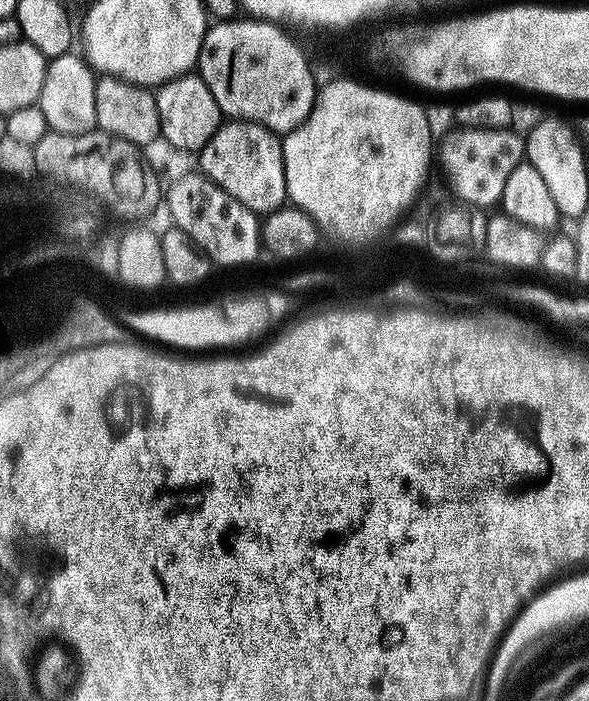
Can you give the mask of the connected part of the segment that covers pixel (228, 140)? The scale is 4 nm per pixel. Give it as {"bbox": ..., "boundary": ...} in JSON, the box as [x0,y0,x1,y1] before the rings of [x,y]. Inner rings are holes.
{"bbox":[199,119,288,214],"boundary":[[[229,119],[221,123],[215,134],[199,149],[199,156],[199,171],[251,212],[271,214],[285,207],[288,191],[284,173],[284,145],[277,133],[261,124],[251,124],[248,120]]]}

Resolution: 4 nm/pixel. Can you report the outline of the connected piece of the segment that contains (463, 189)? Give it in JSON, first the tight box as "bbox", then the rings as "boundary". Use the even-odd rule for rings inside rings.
{"bbox":[438,127,526,201],"boundary":[[[457,127],[453,131],[444,133],[439,141],[438,150],[444,154],[444,159],[438,162],[439,171],[442,172],[448,168],[448,173],[442,176],[443,183],[449,184],[462,200],[468,196],[474,198],[476,194],[478,194],[478,198],[482,198],[486,194],[482,190],[486,188],[490,198],[499,201],[498,186],[494,186],[494,184],[496,184],[496,178],[502,178],[502,176],[492,176],[492,172],[496,172],[496,170],[514,171],[522,162],[518,159],[518,154],[526,154],[526,140],[521,133],[507,128],[478,130],[477,128]]]}

